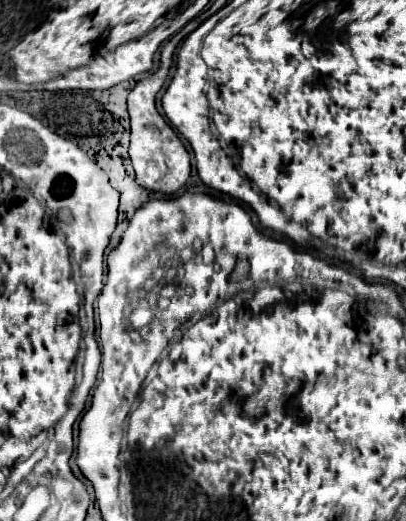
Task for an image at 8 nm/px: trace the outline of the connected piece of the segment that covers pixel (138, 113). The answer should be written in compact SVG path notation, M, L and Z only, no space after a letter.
M183 28L181 32L177 32L161 50L161 64L159 68L149 74L147 78L139 80L135 84L135 88L129 92L129 116L131 116L131 146L129 146L129 158L133 160L133 168L137 174L137 184L153 190L153 192L163 192L163 194L173 194L177 192L189 178L191 174L191 158L189 152L185 148L185 144L181 142L181 138L173 132L173 128L163 120L163 116L157 112L155 108L155 96L157 92L163 88L167 76L169 76L169 68L173 64L173 54L177 50L177 46L181 44L181 40L185 38L187 28Z

